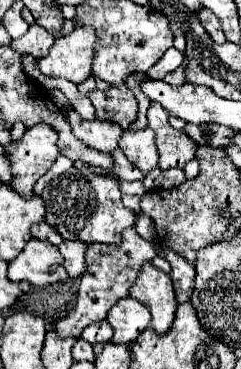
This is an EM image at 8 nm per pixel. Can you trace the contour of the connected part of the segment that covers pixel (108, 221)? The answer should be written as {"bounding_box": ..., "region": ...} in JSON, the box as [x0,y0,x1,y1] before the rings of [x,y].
{"bounding_box":[40,168,134,244],"region":[[[70,168],[52,178],[40,198],[46,208],[46,222],[56,228],[64,240],[80,240],[84,244],[120,244],[122,230],[134,224],[134,212],[124,208],[118,182],[108,176],[92,174],[88,168]]]}

